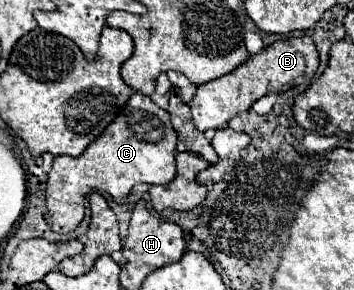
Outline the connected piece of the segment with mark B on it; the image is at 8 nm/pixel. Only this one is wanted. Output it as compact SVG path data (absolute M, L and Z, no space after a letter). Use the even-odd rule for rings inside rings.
M294 37L294 39L280 39L274 45L266 47L258 55L252 55L246 63L242 63L232 73L208 81L198 87L190 109L192 119L198 131L208 129L222 129L228 121L244 111L248 111L260 97L268 93L284 93L296 85L310 81L318 71L318 51L310 37Z

